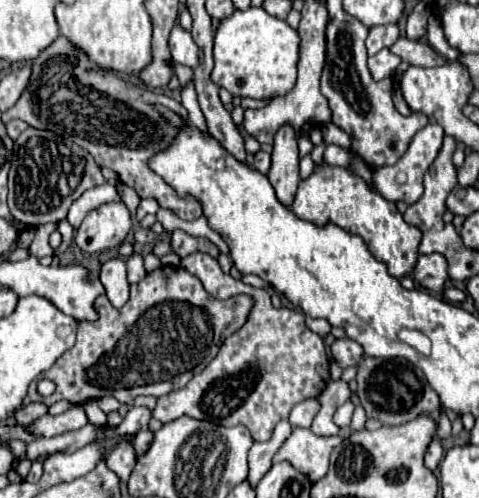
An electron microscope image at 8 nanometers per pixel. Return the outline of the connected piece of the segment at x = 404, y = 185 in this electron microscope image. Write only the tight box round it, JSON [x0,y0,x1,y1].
[368,125,444,205]

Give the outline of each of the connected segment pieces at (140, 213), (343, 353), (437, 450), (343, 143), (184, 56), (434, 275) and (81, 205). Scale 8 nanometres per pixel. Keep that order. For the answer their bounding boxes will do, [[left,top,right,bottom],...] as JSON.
[[136,199,160,221],[330,337,362,369],[426,437,442,471],[322,123,350,147],[168,23,198,67],[414,253,448,291],[66,183,120,229]]

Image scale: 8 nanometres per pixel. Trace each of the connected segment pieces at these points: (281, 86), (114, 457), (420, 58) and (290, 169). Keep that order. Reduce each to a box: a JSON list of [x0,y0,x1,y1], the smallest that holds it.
[[210,7,300,99],[106,443,136,481],[392,39,450,67],[268,123,300,205]]

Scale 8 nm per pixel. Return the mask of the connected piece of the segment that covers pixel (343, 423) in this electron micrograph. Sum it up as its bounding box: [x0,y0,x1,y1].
[334,401,354,429]

